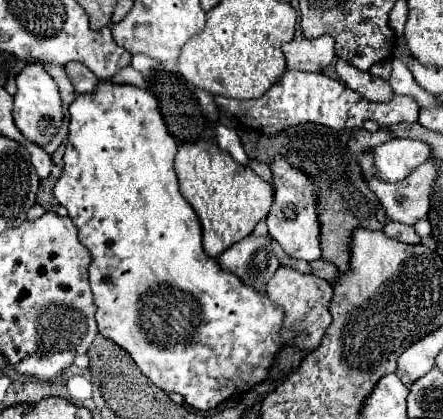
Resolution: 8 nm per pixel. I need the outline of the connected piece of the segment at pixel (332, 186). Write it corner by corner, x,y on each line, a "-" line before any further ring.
217,124
215,136
217,136
219,148
229,152
241,164
247,164
247,156
269,164
271,158
281,154
287,160
291,160
291,164
295,164
297,168
303,168
315,178
317,194
319,194
319,208
321,208
321,250
323,250
321,258
325,262
335,264
339,272
349,270
349,258
351,258
349,244
351,244
353,232
357,228
383,230
383,226
389,222
381,202
369,190
367,182
361,178
359,166
357,166
359,152
371,146
379,146
385,140
389,140
391,138
389,130
387,132
385,130
379,130
379,132
365,130
365,132
345,134
345,132
331,132
329,128
323,128
317,124
303,124
299,128
289,128
287,132
281,132
271,138
251,132
251,130
239,130
239,136
241,136
241,142
239,142
235,128
225,128
223,124

